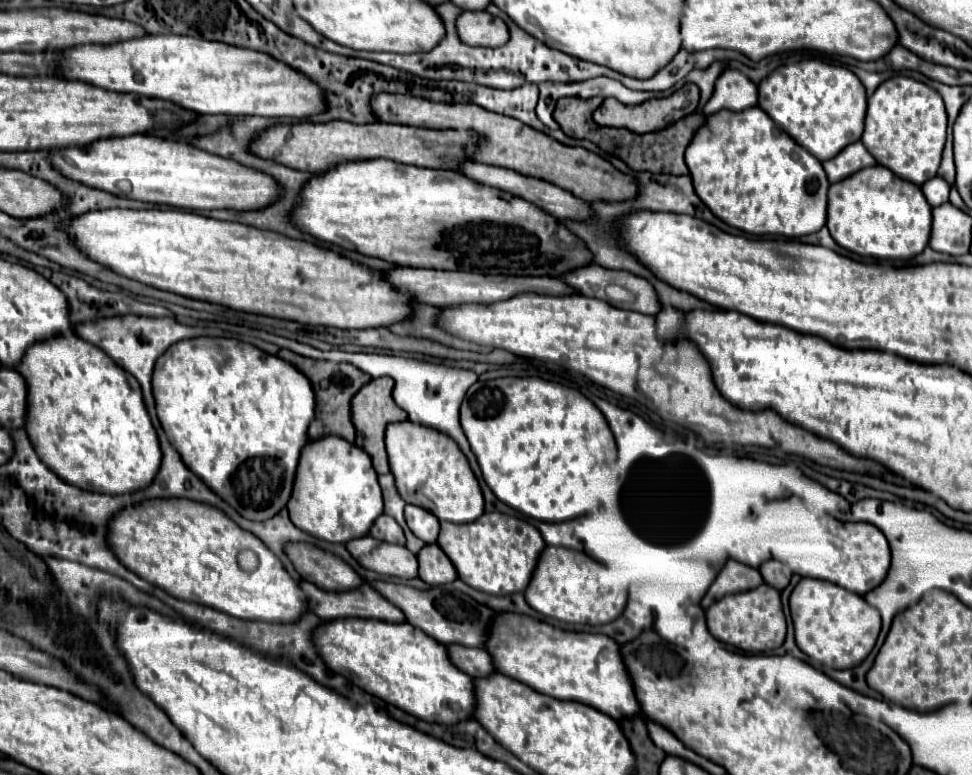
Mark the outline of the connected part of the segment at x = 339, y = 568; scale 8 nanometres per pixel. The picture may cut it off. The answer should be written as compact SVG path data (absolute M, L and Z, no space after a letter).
M289 542L285 544L285 554L303 580L317 584L323 590L351 590L363 582L357 572L339 556L325 552L315 544Z

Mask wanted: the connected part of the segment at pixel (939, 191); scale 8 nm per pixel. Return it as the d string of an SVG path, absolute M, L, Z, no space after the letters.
M935 176L933 180L927 180L925 184L921 184L921 190L923 190L927 202L933 208L939 206L939 204L945 204L949 200L949 184L939 176Z

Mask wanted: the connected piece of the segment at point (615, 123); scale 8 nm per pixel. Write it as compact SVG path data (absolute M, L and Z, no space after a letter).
M685 84L683 88L679 88L677 92L673 92L669 98L659 98L659 100L649 100L637 106L625 106L619 100L607 98L595 112L593 112L593 120L599 126L613 126L613 128L627 128L635 134L647 134L647 132L657 132L667 128L669 124L681 120L687 114L693 114L695 108L699 104L699 88L695 84Z

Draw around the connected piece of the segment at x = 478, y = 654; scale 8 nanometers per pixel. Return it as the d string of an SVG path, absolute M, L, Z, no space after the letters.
M451 644L447 646L449 652L449 660L453 660L453 664L457 664L457 668L461 668L461 672L473 676L473 678L483 678L491 672L495 672L491 656L483 650L483 648L451 648Z

